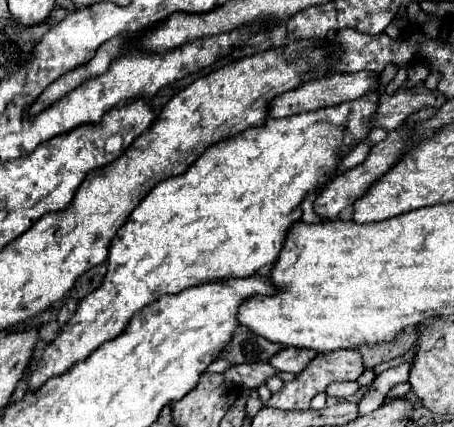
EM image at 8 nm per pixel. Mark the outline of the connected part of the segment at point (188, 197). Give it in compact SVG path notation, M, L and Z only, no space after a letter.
M369 94L363 100L345 102L317 112L295 114L289 118L269 118L259 128L249 128L243 134L211 146L205 154L201 154L201 158L197 158L197 162L193 162L193 166L189 166L185 174L159 182L117 230L117 236L109 246L105 280L97 290L79 300L75 314L59 330L57 338L47 344L43 356L35 364L35 370L27 372L27 390L35 392L47 382L47 378L65 374L73 364L85 360L103 342L123 334L133 314L157 298L177 294L185 288L211 280L253 276L259 268L273 264L283 248L287 230L301 218L301 200L335 172L341 162L339 154L367 136L367 120L375 113L375 108L377 94Z

